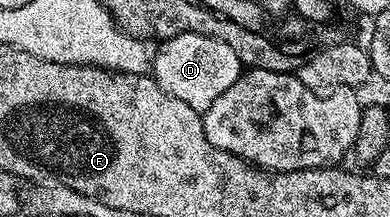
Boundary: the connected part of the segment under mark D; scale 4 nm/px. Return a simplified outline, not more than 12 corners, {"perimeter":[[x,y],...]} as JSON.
{"perimeter":[[212,35],[158,44],[153,77],[205,112],[245,70]]}

